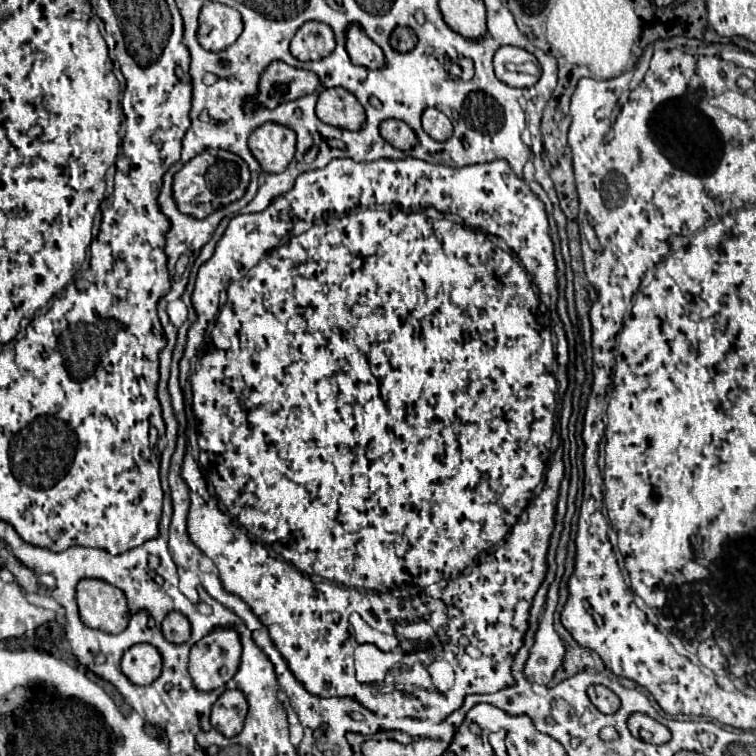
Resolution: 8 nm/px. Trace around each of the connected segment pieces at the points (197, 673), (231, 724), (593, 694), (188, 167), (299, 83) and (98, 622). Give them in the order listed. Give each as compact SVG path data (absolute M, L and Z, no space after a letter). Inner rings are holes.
M217 628L211 634L207 634L203 640L199 640L193 648L191 648L191 656L189 656L189 674L193 680L193 686L201 692L211 692L223 684L227 684L233 674L239 668L239 658L241 658L241 642L239 642L239 634L233 628ZM221 668L227 668L225 674L219 674Z
M225 690L211 710L211 724L227 738L237 736L243 730L247 716L247 700L239 690Z
M589 686L587 690L591 702L603 712L603 714L615 714L621 706L621 700L617 698L615 692L611 692L609 688L605 686Z
M207 148L205 152L191 158L175 176L173 176L173 200L177 208L193 218L207 218L215 210L239 200L249 186L249 168L243 158L233 152Z
M275 60L261 74L257 96L249 100L249 104L251 108L277 108L283 102L313 94L317 86L319 78L311 70L295 68Z
M85 578L77 584L75 598L85 626L109 634L119 634L127 628L129 608L125 594L119 588L103 580Z

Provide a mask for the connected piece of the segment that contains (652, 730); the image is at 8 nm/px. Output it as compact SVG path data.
M631 714L629 720L629 730L635 738L641 738L645 742L651 742L651 744L665 744L671 740L671 732L657 720L653 720L651 716L647 714Z

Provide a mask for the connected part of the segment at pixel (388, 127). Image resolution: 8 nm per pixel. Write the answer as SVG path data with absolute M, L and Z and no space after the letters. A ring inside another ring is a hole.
M383 120L379 126L381 136L399 150L411 150L417 144L413 130L401 120Z

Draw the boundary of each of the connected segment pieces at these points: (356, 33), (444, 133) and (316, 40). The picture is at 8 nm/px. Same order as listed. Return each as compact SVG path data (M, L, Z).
M357 26L349 28L347 32L347 52L353 64L377 70L385 66L385 56L383 50Z
M429 108L429 110L423 112L423 130L425 130L433 140L445 142L445 140L451 138L451 134L453 134L453 124L451 124L451 120L449 120L445 114L441 114L439 110Z
M305 22L291 40L291 54L301 60L321 60L335 48L333 30L323 22Z

